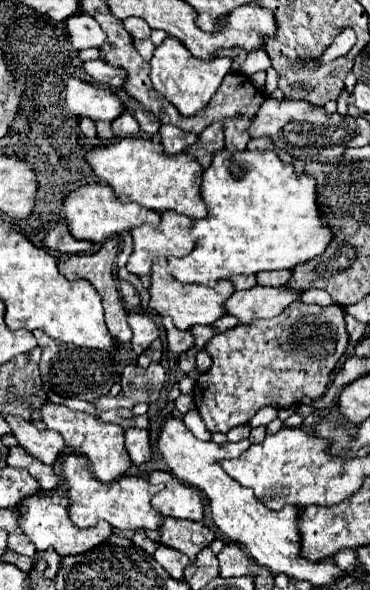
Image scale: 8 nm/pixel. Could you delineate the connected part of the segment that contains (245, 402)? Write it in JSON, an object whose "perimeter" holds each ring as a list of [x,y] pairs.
{"perimeter":[[[294,302],[274,318],[238,324],[208,340],[204,350],[210,354],[212,366],[196,380],[194,404],[210,432],[226,434],[234,426],[248,424],[264,406],[280,410],[298,406],[306,396],[318,400],[346,346],[348,332],[340,306]]]}

